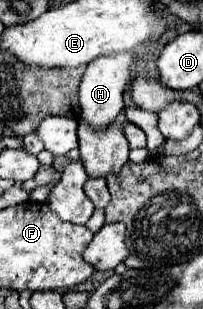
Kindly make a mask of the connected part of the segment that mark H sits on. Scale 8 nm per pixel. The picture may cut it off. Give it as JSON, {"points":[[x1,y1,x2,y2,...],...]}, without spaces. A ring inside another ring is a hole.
{"points":[[128,50,96,58,94,62,88,64,84,78,80,82,80,108,82,108,80,118,86,124,90,124,96,130,102,130,118,116,118,112,124,110,124,90,132,80,132,64,134,54]]}

